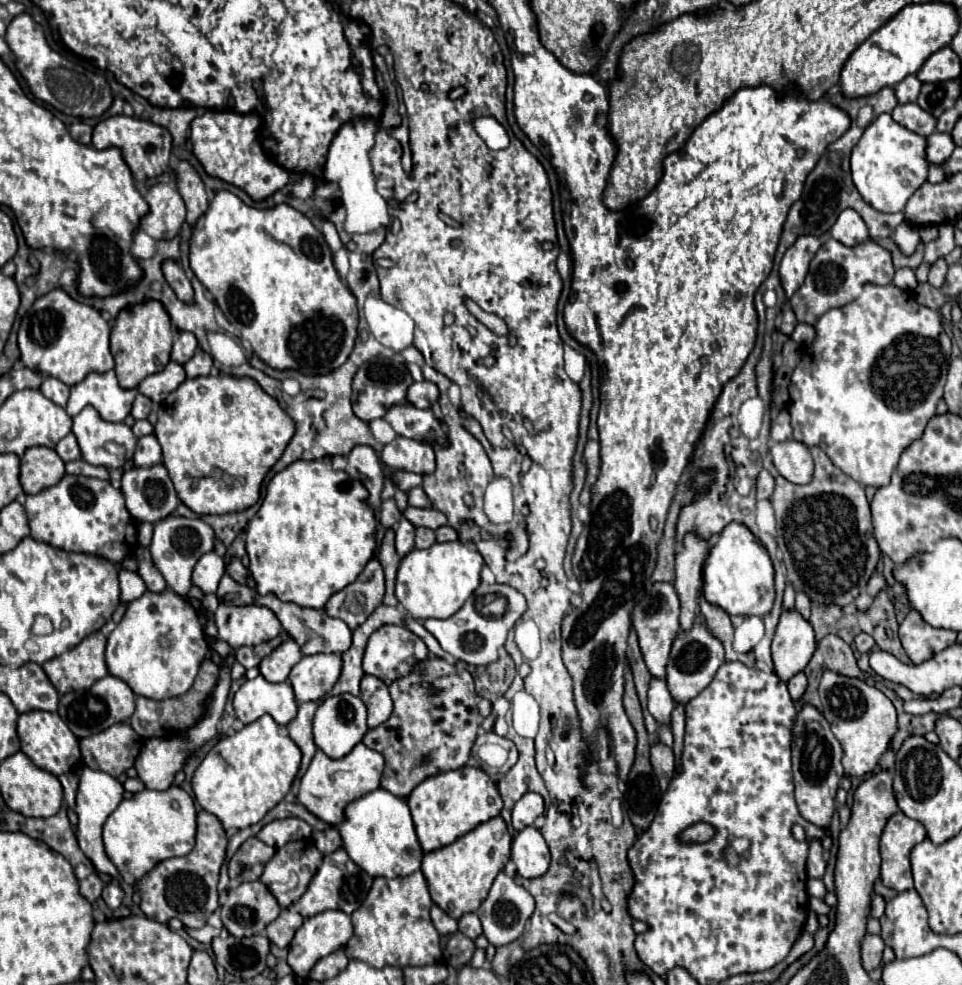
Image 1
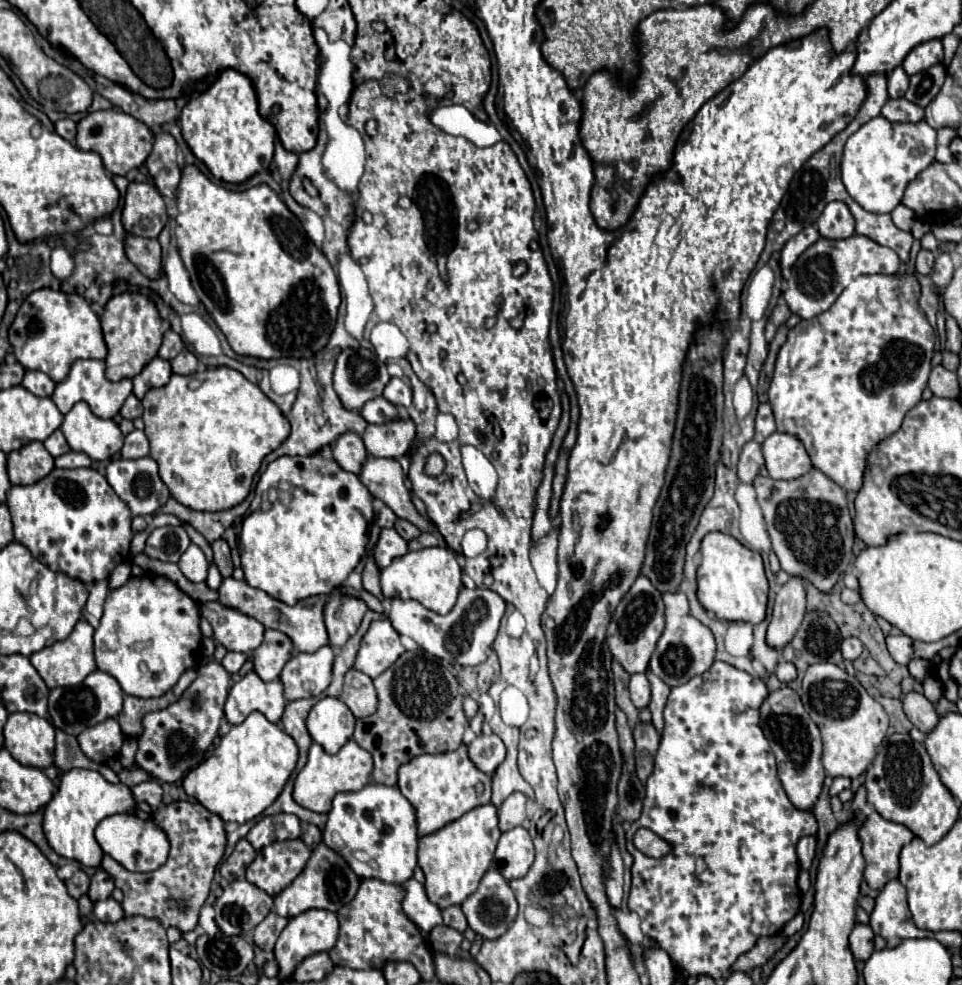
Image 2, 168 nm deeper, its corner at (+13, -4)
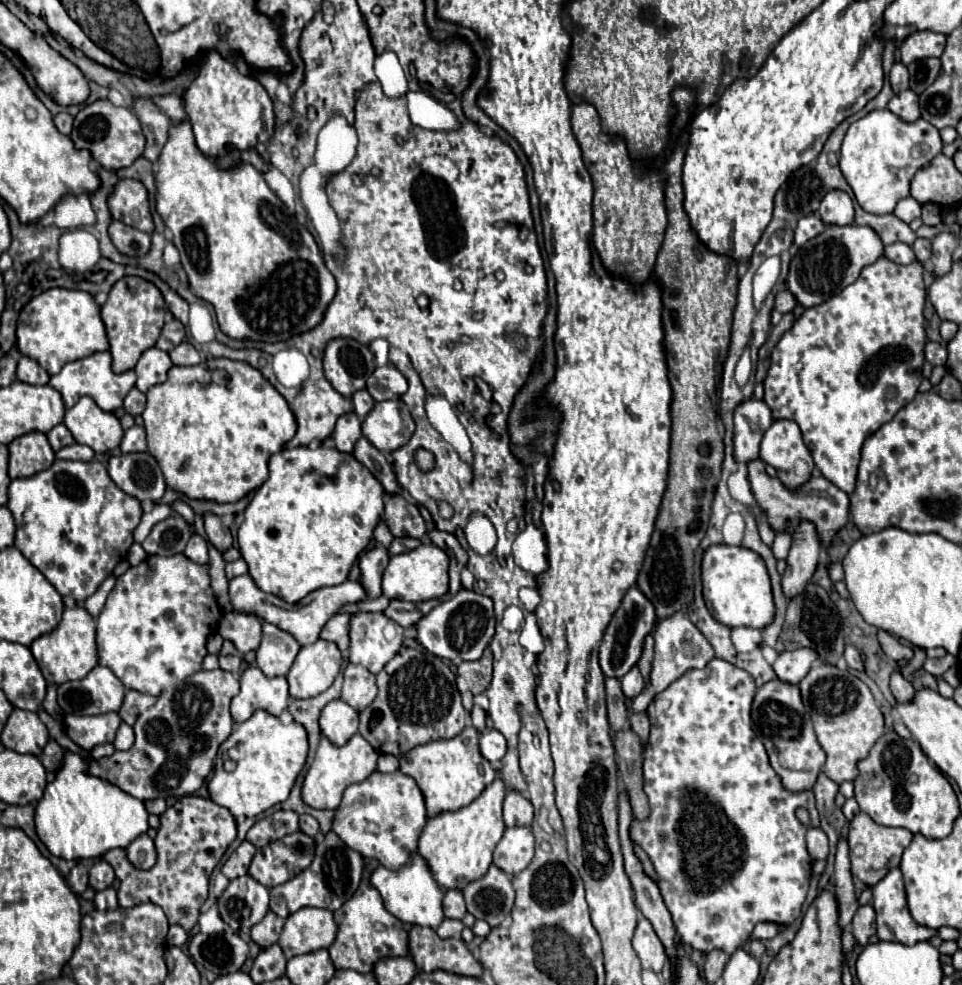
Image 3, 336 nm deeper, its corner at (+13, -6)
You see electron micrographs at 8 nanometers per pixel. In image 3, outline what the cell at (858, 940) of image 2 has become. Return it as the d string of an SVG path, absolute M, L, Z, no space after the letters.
M863 905L857 909L853 923L851 923L851 929L853 929L857 943L867 945L867 939L875 933L875 911L871 905Z

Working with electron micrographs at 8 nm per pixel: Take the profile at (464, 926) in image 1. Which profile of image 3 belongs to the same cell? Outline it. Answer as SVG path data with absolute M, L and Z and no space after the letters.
M447 889L445 899L443 899L443 909L445 909L445 917L463 919L463 915L467 913L463 893L459 889Z

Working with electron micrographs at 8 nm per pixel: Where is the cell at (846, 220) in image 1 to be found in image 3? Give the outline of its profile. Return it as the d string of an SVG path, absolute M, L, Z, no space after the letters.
M841 189L829 191L821 199L819 215L821 215L821 219L825 219L827 225L849 225L849 223L853 223L851 197Z

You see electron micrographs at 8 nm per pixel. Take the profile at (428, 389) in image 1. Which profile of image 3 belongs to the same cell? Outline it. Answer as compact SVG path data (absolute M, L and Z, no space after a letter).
M377 365L371 377L367 379L367 391L375 401L397 399L407 391L407 381L395 365Z

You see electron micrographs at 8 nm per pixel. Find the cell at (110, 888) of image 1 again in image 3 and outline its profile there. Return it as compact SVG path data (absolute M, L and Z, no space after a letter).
M99 859L91 871L89 871L89 885L95 889L95 891L101 891L105 887L111 887L115 881L115 873L113 873L113 867L109 863L105 863L105 859Z

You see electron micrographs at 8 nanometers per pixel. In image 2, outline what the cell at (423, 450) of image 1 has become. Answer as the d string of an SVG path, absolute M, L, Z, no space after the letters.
M411 419L391 421L385 425L367 425L363 433L363 443L367 455L399 459L409 453L415 441L415 425Z

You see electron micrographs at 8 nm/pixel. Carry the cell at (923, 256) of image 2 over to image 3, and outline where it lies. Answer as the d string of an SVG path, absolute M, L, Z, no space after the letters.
M917 237L915 243L913 243L913 251L915 251L915 255L917 255L919 261L927 261L929 255L931 255L931 241Z

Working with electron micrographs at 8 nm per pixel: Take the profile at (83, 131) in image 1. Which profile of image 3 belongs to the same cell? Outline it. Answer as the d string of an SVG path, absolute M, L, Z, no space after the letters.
M57 113L57 115L53 117L53 121L55 121L55 127L57 127L63 135L69 135L69 133L71 133L71 129L73 129L73 117L71 117L69 113Z

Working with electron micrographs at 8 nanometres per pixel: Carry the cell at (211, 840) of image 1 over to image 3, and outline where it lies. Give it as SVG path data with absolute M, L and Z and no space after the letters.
M193 795L181 797L173 807L169 807L165 811L165 815L161 815L161 827L159 827L157 837L155 837L157 861L151 869L143 871L143 869L133 867L129 863L129 859L125 857L125 849L113 849L113 851L107 851L103 855L103 859L115 869L115 875L121 881L121 887L117 891L119 893L119 905L121 907L135 907L135 905L141 905L141 903L147 903L147 901L157 903L159 907L163 907L169 923L177 923L185 931L191 931L197 925L199 909L207 899L207 885L209 885L211 871L221 861L221 857L225 855L229 843L235 837L237 837L237 825L235 825L233 815L225 807L217 805L209 797L193 797Z

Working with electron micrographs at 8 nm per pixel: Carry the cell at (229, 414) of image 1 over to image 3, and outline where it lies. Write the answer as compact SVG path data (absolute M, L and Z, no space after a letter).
M207 357L193 367L171 367L167 381L153 385L147 391L143 419L149 453L161 463L167 487L181 491L191 499L211 499L217 503L239 501L249 491L261 487L269 477L269 457L281 451L297 431L297 421L289 403L261 371L245 361L225 357Z

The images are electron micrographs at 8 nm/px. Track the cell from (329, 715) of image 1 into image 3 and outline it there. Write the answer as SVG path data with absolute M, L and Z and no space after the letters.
M335 699L327 703L325 709L321 711L319 725L323 737L327 737L335 745L345 745L357 733L359 713L345 701Z

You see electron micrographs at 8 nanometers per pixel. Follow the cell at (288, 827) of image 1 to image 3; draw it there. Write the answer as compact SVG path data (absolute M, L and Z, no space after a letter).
M275 811L273 815L257 821L249 833L247 833L247 841L253 843L255 847L265 847L267 843L271 841L277 841L277 839L283 839L285 835L293 833L299 829L297 825L299 821L299 815L293 813L293 811Z

